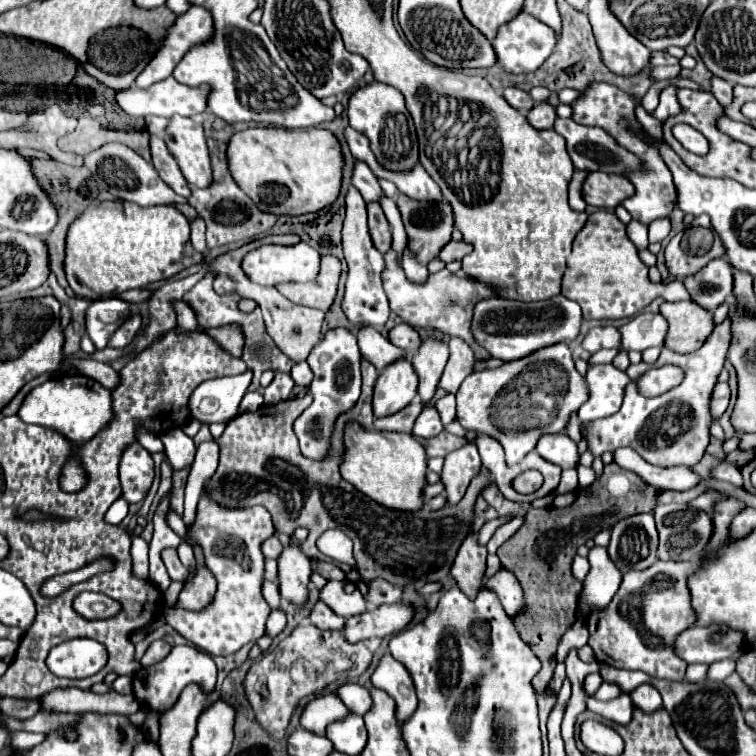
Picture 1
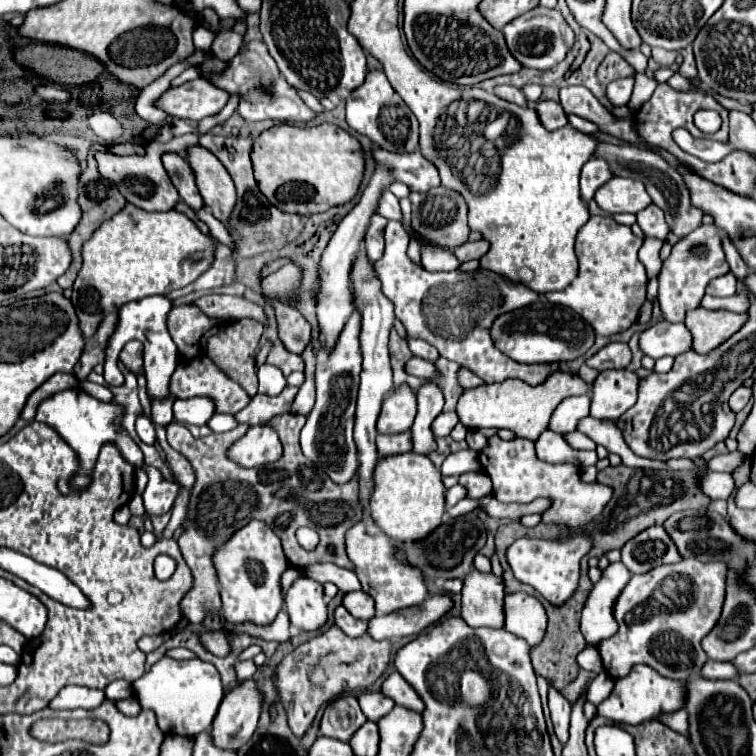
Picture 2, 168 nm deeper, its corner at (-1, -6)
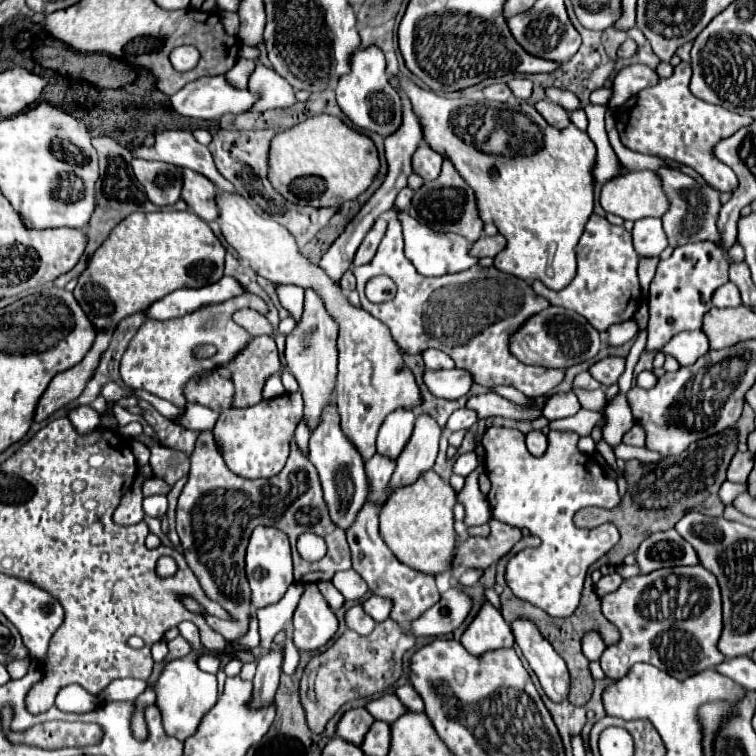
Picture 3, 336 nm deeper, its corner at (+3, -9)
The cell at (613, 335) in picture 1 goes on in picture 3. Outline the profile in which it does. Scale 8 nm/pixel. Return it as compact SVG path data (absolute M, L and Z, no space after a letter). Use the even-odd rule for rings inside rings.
M605 357L589 367L589 373L605 387L617 383L621 373L625 371L625 359L623 357Z

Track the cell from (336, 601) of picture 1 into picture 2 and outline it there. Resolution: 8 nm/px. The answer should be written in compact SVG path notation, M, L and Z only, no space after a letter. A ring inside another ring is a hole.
M349 592L343 598L343 606L361 620L371 620L375 616L375 608L373 608L373 598L367 596L367 592Z

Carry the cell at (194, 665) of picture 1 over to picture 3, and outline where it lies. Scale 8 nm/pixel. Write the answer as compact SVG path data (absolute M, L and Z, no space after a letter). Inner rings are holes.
M183 621L177 627L179 634L191 643L193 651L187 657L173 659L171 663L167 663L165 669L161 671L159 679L153 683L153 691L157 695L155 705L161 711L165 733L171 735L171 737L175 737L175 739L179 739L179 741L185 741L187 737L191 737L197 731L201 719L217 703L217 679L211 673L203 673L197 667L197 663L195 663L195 657L199 657L201 655L199 650L203 649L200 642L199 630L196 625L189 623L189 621Z

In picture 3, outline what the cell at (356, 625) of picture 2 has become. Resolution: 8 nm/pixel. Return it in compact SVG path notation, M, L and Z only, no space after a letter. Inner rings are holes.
M359 603L353 605L351 609L347 609L345 623L347 623L349 629L353 629L359 635L369 635L373 631L373 627L375 627L375 621L361 611L361 605Z

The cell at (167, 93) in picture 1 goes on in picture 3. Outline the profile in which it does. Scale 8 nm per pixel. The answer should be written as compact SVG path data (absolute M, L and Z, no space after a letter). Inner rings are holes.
M201 77L197 81L187 83L177 95L171 99L171 107L183 115L193 119L219 119L227 113L245 113L255 97L249 89L239 91L227 85L225 77Z

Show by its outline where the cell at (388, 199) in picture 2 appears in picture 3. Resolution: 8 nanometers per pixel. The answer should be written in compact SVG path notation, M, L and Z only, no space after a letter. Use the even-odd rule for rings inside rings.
M395 211L397 219L403 225L403 237L405 237L405 257L415 265L415 269L425 277L441 277L447 273L465 271L473 265L477 265L477 259L467 253L469 241L461 239L461 235L437 235L435 231L429 231L421 223L417 223L407 211Z

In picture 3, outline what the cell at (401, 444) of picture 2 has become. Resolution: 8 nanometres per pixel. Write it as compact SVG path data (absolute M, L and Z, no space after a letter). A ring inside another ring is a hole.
M375 453L375 455L365 463L365 471L367 471L369 479L371 479L373 495L375 495L375 499L377 499L377 497L383 495L389 479L391 479L391 475L393 475L393 471L395 471L395 459L391 459L391 457L385 459L385 455Z

